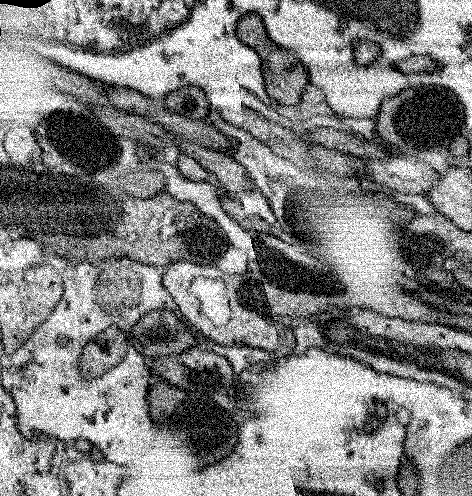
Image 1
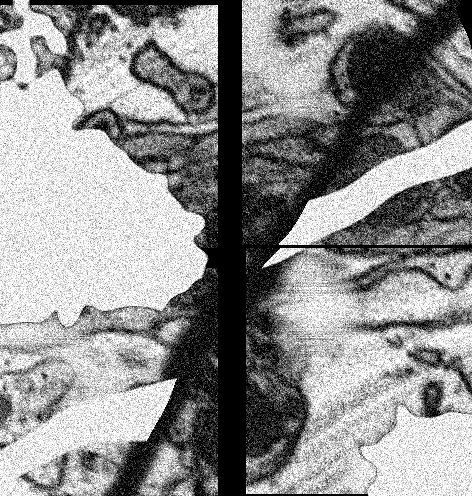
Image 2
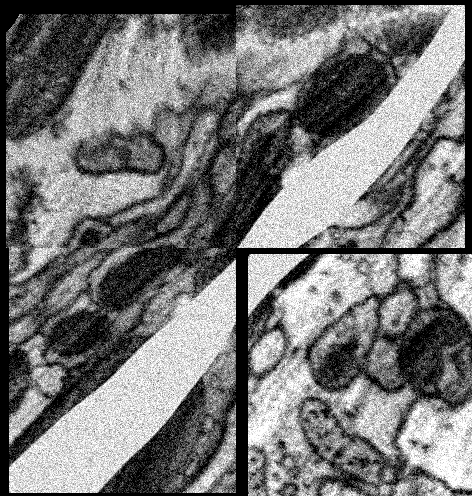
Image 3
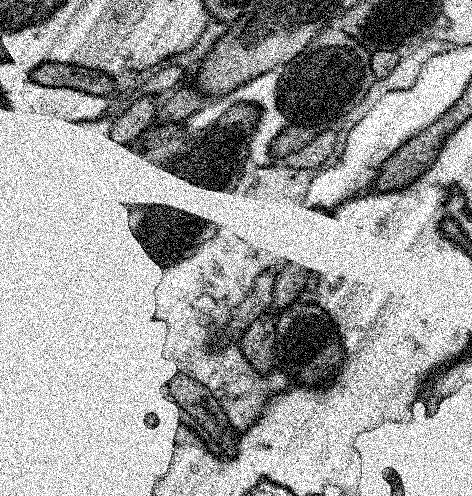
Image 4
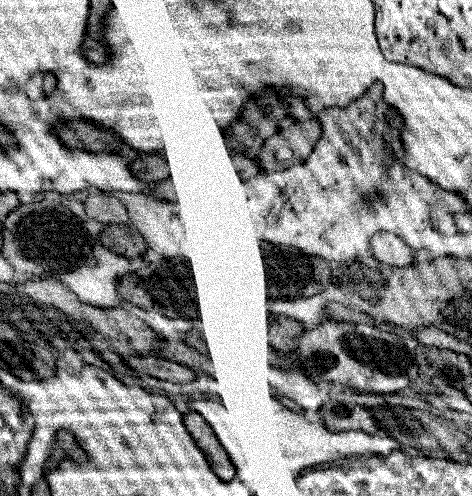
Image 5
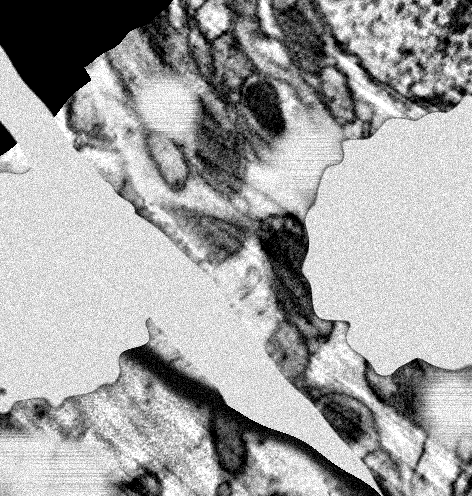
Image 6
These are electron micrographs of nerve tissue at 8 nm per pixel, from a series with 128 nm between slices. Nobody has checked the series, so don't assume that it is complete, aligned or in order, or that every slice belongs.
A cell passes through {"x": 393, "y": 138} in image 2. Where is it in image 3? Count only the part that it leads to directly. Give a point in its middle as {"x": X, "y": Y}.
{"x": 351, "y": 88}

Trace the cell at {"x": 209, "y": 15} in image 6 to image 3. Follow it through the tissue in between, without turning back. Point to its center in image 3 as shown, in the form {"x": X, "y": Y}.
{"x": 53, "y": 380}

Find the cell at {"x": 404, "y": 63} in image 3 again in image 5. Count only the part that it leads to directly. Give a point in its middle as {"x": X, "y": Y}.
{"x": 3, "y": 203}

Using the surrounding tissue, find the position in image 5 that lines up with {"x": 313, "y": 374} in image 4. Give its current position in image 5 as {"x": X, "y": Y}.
{"x": 298, "y": 72}

